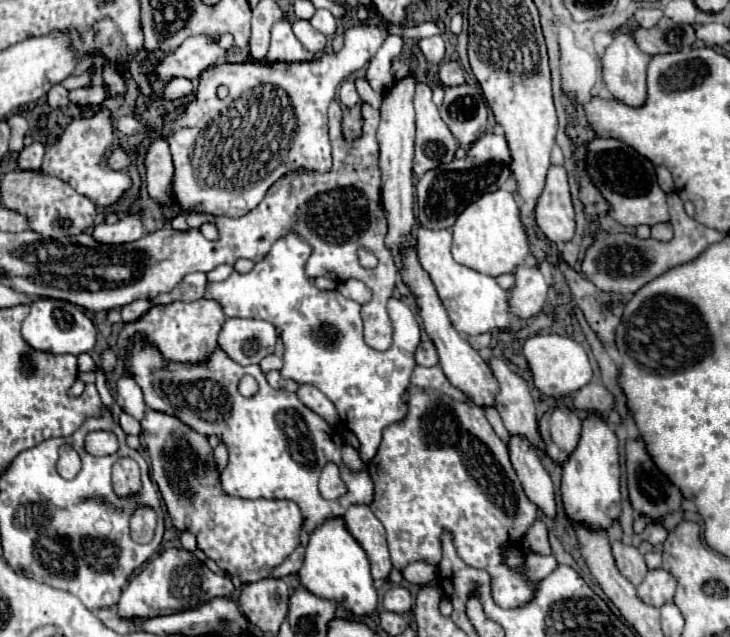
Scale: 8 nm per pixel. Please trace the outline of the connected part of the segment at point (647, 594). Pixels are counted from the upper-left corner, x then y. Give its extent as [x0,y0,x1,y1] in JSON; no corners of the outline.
[636,570,676,608]

